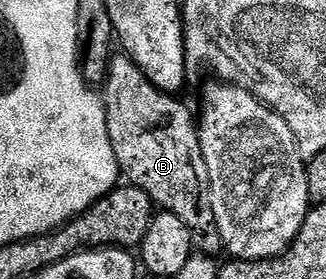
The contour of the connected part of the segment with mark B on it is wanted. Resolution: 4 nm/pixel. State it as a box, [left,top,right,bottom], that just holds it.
[102,53,222,257]

